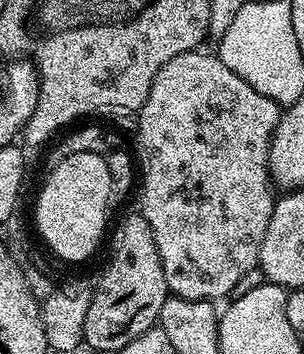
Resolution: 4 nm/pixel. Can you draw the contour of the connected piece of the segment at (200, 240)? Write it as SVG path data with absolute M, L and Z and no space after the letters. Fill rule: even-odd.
M204 51L187 52L170 58L170 62L166 62L158 70L158 74L150 86L150 94L140 107L140 121L137 124L136 132L138 137L140 136L140 148L144 151L144 164L142 160L142 183L138 188L138 196L140 192L138 212L139 215L146 218L150 230L154 234L154 240L158 246L158 258L162 258L162 270L166 274L166 286L169 293L187 300L220 302L223 296L231 297L241 287L241 285L239 286L240 279L260 263L262 238L266 238L266 226L270 226L270 214L278 199L272 178L268 174L268 151L272 135L280 121L282 108L270 98L266 98L266 94L258 94L258 90L254 90L254 86L250 86L250 82L242 82L242 78L238 78L238 74L234 74L234 70L230 70L230 66L226 66L226 62L222 62L219 55L212 53L211 56L210 53Z

